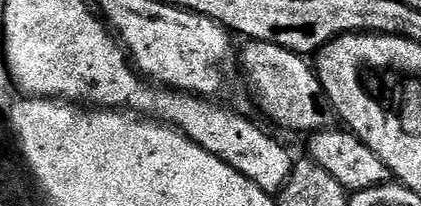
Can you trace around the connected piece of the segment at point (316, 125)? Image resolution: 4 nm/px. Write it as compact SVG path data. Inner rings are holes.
M248 41L241 52L241 68L262 110L281 128L312 134L338 123L337 107L321 85L314 65L304 56L271 42Z

